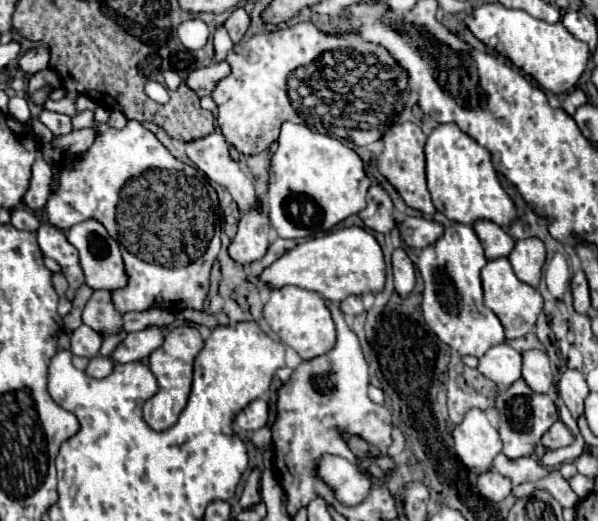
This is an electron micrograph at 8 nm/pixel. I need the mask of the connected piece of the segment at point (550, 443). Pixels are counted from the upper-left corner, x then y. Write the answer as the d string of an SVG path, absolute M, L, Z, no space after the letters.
M558 420L554 422L554 426L550 426L550 430L540 438L540 446L548 448L548 450L558 450L562 446L570 446L574 442L570 430Z

